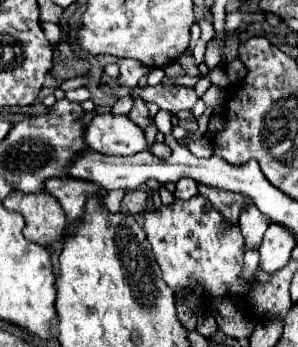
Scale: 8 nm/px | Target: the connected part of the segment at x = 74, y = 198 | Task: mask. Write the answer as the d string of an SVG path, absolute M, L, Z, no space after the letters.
M52 177L44 181L44 191L54 195L66 217L70 221L76 221L84 215L84 201L94 195L94 193L104 193L104 189L100 189L96 183L90 181L80 181L80 179L72 179L72 177Z

